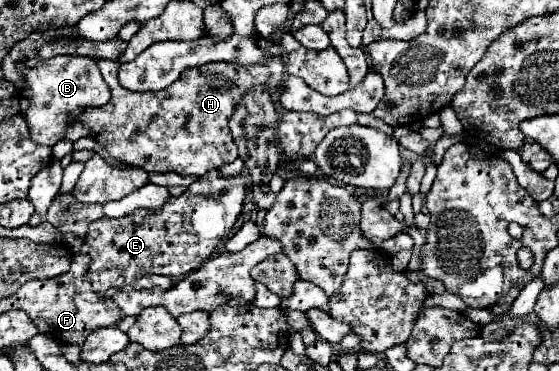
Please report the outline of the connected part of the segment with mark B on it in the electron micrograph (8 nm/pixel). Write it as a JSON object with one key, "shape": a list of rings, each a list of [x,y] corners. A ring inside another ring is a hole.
{"shape":[[[57,55],[57,57],[51,57],[43,63],[39,63],[33,69],[29,69],[27,63],[21,59],[21,61],[17,61],[17,71],[21,73],[21,77],[27,83],[27,87],[23,87],[21,95],[19,95],[21,115],[25,117],[31,139],[41,145],[51,147],[61,139],[63,129],[69,125],[65,119],[67,113],[79,113],[81,109],[85,109],[89,105],[93,105],[93,107],[103,105],[111,97],[111,91],[109,91],[107,83],[103,81],[95,61],[91,61],[89,57]]]}

